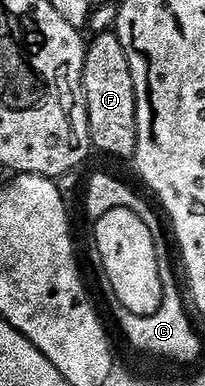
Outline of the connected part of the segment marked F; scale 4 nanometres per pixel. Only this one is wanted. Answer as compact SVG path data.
M112 30L95 33L91 39L87 41L82 62L88 139L95 151L97 148L108 156L131 157L136 150L136 103L126 50L122 50L122 42L118 42Z

